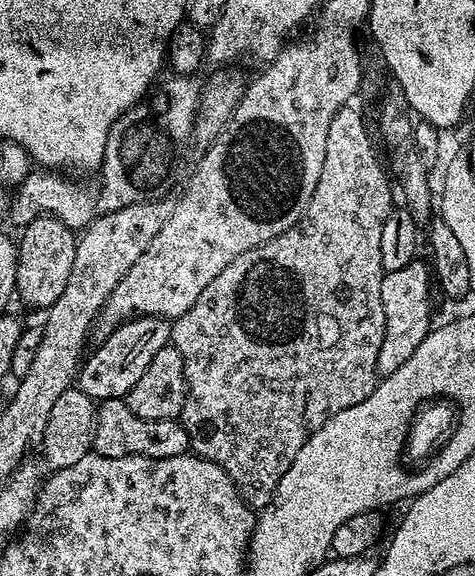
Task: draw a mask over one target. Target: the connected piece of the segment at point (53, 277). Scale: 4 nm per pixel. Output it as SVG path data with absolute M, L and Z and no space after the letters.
M44 216L40 219L32 219L21 230L22 238L17 238L18 263L16 265L16 297L22 300L30 309L45 311L50 308L56 299L60 299L60 294L64 292L64 286L68 283L68 275L72 275L72 259L76 259L76 247L78 237L75 230L69 229L58 217Z

